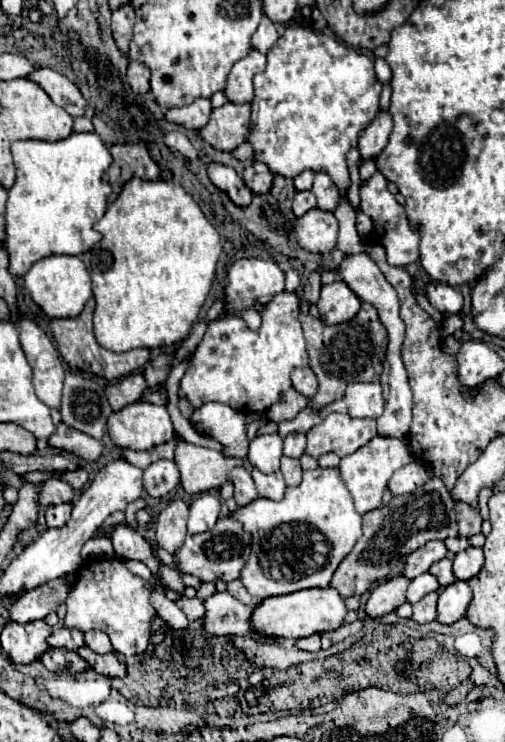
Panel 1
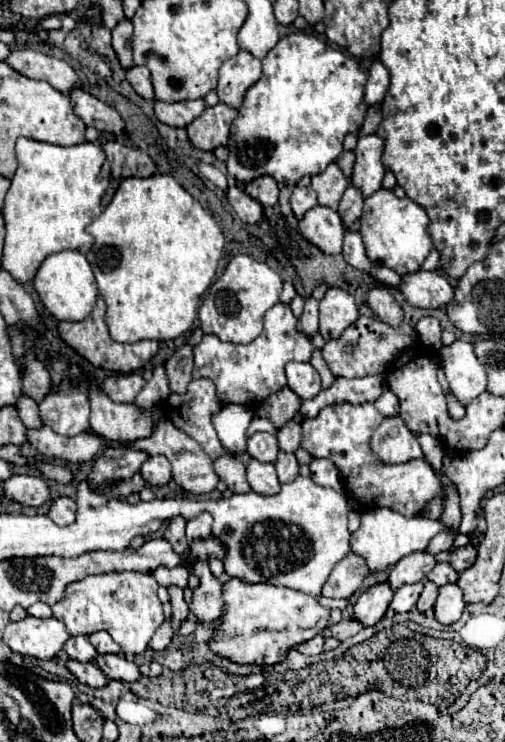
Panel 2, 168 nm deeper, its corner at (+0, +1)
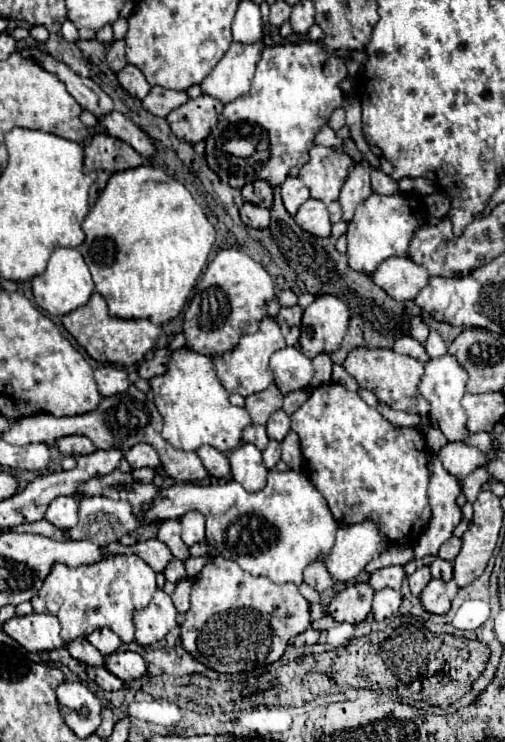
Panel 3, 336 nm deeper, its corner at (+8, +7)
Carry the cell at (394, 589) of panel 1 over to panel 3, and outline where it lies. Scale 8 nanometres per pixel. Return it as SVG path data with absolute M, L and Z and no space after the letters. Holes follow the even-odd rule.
M355 583L339 591L329 607L327 615L331 615L339 623L361 623L367 619L371 611L371 599L373 599L373 589L367 583Z

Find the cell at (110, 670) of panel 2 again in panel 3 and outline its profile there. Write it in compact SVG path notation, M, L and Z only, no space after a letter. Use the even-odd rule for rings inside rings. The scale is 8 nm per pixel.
M115 651L105 657L105 667L123 679L125 683L131 683L135 679L141 679L147 675L147 663L139 653L133 651Z

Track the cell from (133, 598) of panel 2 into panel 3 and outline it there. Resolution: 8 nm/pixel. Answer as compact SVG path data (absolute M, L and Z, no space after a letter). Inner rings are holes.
M111 555L91 565L67 567L55 563L43 581L43 587L31 599L35 613L55 615L61 623L61 639L67 645L73 639L87 637L99 627L111 627L123 643L133 641L131 615L135 607L151 601L155 593L155 571L137 555Z

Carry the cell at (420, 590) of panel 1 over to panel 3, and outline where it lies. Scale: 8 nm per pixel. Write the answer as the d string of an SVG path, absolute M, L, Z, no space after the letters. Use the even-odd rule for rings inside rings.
M393 589L377 591L373 595L373 607L371 607L373 619L383 621L383 619L391 617L393 613L397 613L399 605L401 605L401 593L399 591L393 591Z

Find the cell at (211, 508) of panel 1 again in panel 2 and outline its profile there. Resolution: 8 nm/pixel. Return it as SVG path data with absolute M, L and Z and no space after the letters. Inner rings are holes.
M199 513L197 517L187 521L187 539L203 539L211 535L213 517L209 513Z

